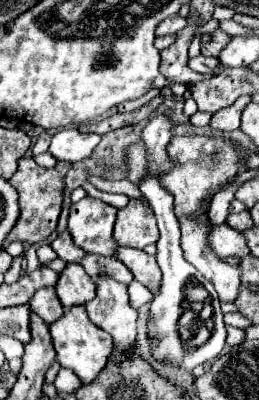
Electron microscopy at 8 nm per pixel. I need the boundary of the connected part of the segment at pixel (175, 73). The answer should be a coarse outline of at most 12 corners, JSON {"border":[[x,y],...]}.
{"border":[[194,17],[176,33],[176,43],[162,51],[162,73],[170,83],[198,83],[216,75],[188,67],[188,41]]}

